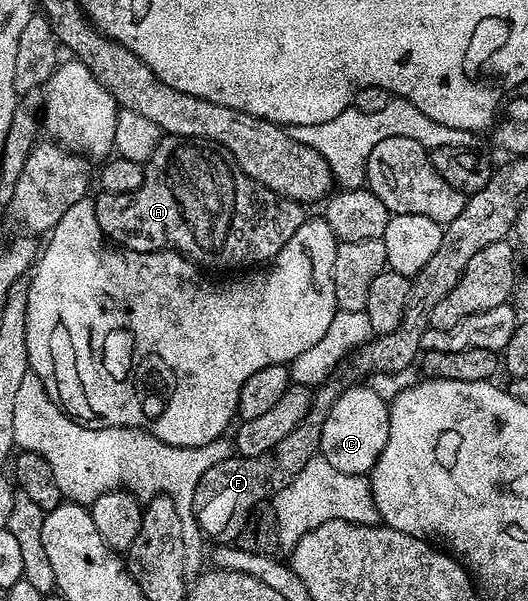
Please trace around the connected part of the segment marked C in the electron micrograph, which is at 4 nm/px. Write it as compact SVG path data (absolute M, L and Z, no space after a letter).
M371 385L345 386L322 425L319 458L330 461L330 465L342 473L368 475L386 445L386 437L390 435L389 406L389 400L383 399Z

